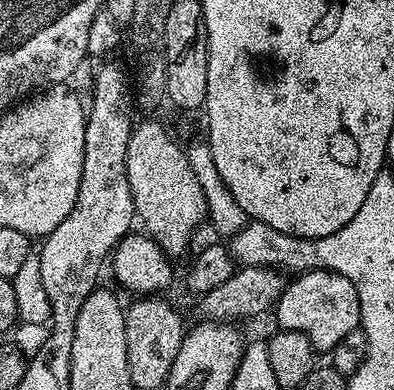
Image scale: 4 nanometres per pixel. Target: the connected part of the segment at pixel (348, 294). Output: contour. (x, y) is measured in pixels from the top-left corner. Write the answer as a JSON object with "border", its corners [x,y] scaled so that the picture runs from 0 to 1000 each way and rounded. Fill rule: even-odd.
{"border":[[[772,692],[751,721],[723,726],[721,751],[695,782],[708,838],[756,846],[787,867],[792,890],[832,908],[858,877],[914,841],[914,777],[898,723],[855,697],[830,692]]]}

